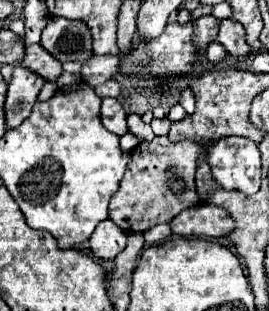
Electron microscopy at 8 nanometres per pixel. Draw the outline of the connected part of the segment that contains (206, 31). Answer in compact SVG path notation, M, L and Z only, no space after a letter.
M205 16L205 18L197 20L197 24L195 24L195 44L205 48L211 40L217 38L217 30L219 30L219 22L213 16Z

